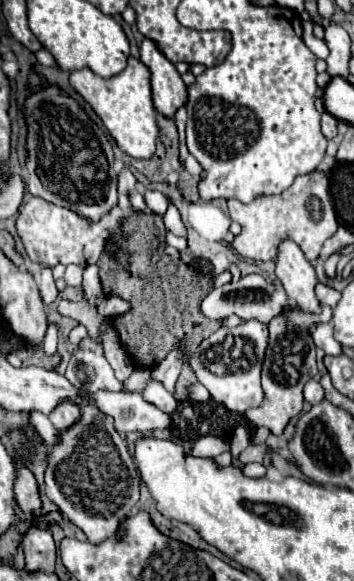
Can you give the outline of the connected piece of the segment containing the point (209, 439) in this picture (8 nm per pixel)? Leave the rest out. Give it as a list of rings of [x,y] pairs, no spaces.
[[[207,435],[207,437],[201,437],[193,447],[191,447],[191,453],[193,455],[199,455],[199,457],[217,457],[221,455],[223,451],[229,451],[229,443],[219,439],[219,437],[213,437],[213,435]]]

